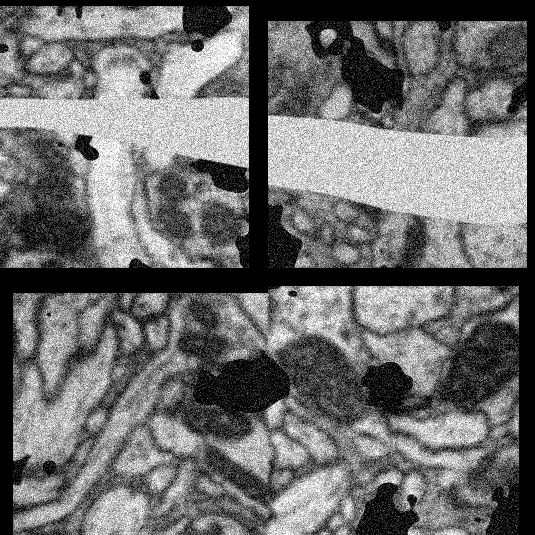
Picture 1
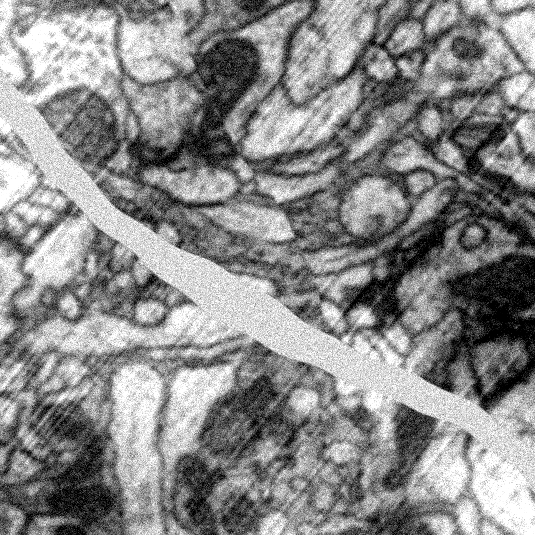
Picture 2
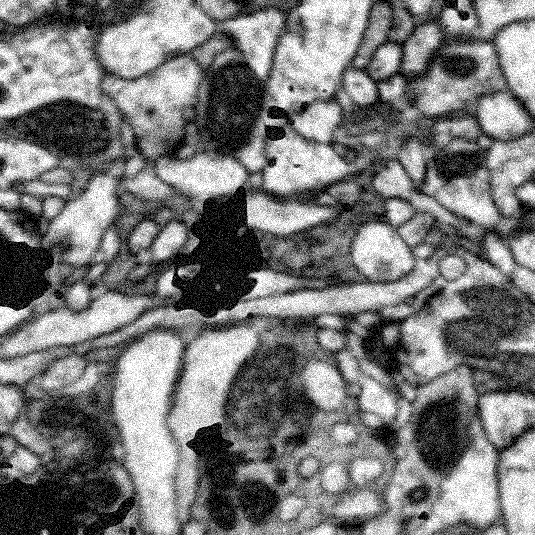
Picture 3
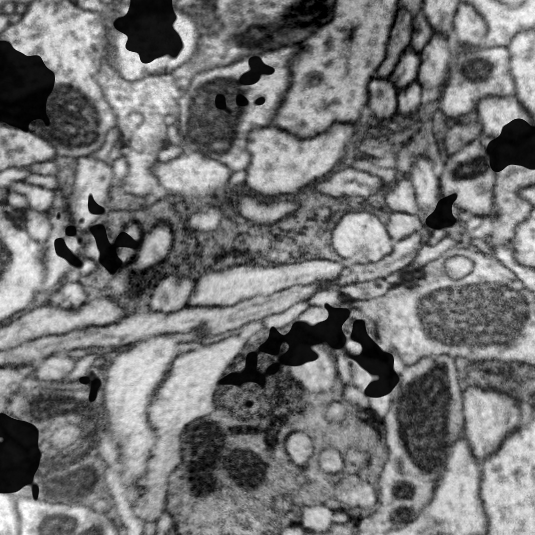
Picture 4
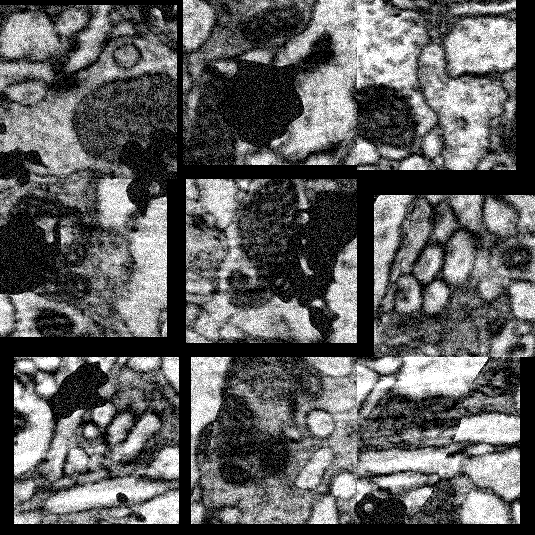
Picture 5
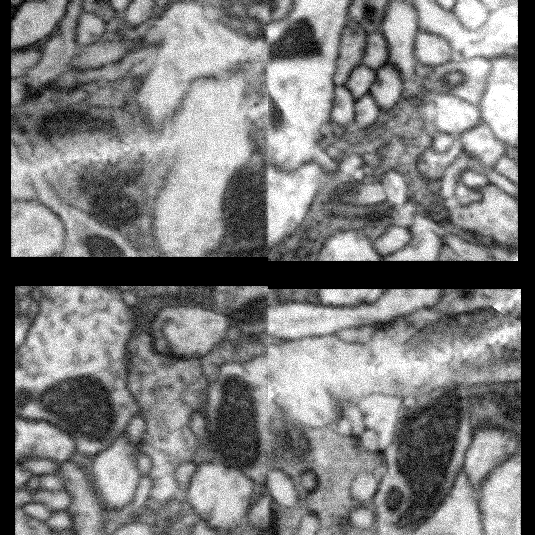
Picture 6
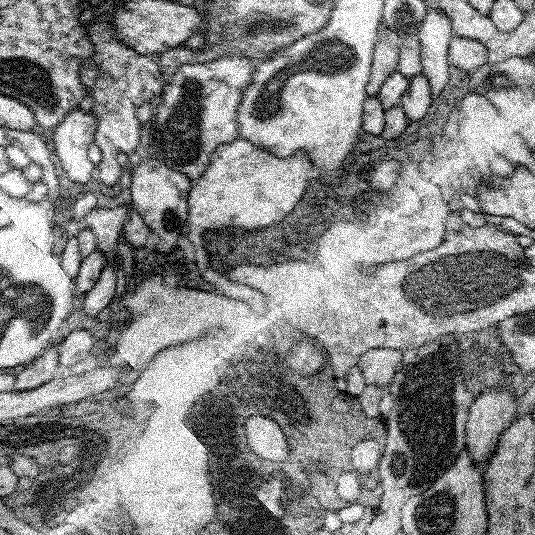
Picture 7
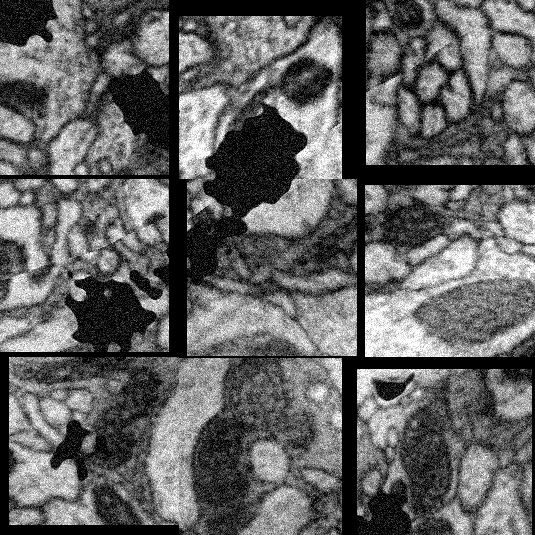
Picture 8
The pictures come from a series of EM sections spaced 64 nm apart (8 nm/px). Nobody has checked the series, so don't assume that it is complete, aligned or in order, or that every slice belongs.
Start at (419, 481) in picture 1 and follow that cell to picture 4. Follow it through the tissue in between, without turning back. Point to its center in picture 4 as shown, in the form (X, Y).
(155, 247)

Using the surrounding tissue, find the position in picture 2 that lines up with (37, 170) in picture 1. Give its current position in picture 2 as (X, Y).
(66, 452)

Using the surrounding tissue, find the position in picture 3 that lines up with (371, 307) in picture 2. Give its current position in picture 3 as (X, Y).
(383, 350)

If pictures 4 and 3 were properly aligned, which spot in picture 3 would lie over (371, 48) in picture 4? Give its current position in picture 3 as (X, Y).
(343, 45)

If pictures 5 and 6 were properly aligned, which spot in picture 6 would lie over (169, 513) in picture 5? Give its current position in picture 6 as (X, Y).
(179, 65)

